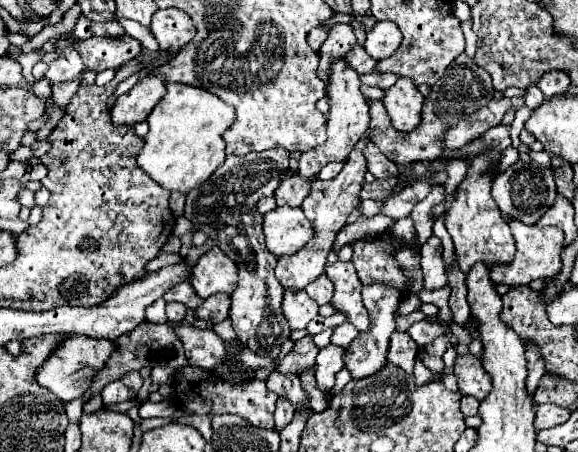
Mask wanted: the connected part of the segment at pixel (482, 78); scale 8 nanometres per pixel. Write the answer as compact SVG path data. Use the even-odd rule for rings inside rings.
M464 52L454 60L454 64L450 64L450 68L446 68L446 72L442 74L442 78L430 88L430 94L424 100L424 110L422 110L422 122L416 130L412 132L398 132L392 124L390 124L390 116L386 116L386 108L380 100L370 104L370 128L374 134L374 144L380 148L380 152L392 160L394 164L406 166L412 162L432 162L436 158L440 158L444 154L442 150L442 138L444 132L458 124L458 120L464 120L466 114L476 112L482 104L488 104L492 100L494 88L492 88L492 80L490 74L486 70L482 70L480 66L474 64L472 58L468 58Z

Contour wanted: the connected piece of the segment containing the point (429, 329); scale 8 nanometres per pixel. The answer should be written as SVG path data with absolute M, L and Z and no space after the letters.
M422 320L414 323L408 330L407 333L412 337L418 346L423 346L434 340L435 337L440 335L447 335L456 345L455 336L452 332L447 333L443 327L436 323L430 323L426 320Z

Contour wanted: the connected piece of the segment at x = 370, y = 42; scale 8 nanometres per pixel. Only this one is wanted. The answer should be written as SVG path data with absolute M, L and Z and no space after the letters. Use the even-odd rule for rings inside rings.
M376 22L376 26L366 36L366 52L376 58L388 58L392 56L402 42L402 34L398 32L398 26L394 22Z

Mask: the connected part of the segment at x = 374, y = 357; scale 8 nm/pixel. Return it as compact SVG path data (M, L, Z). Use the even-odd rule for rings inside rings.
M372 284L372 286L366 286L362 288L362 302L364 302L364 308L368 310L370 314L370 328L360 332L344 322L340 326L334 328L332 332L332 338L330 342L340 346L340 348L346 348L346 354L344 354L344 366L348 368L348 372L352 374L352 380L362 380L366 376L374 376L374 372L378 372L380 368L386 366L386 352L388 352L388 344L390 344L390 336L394 334L396 330L396 324L394 324L394 312L400 304L400 294L398 290L394 288L388 288L384 284ZM350 344L350 346L348 346Z

